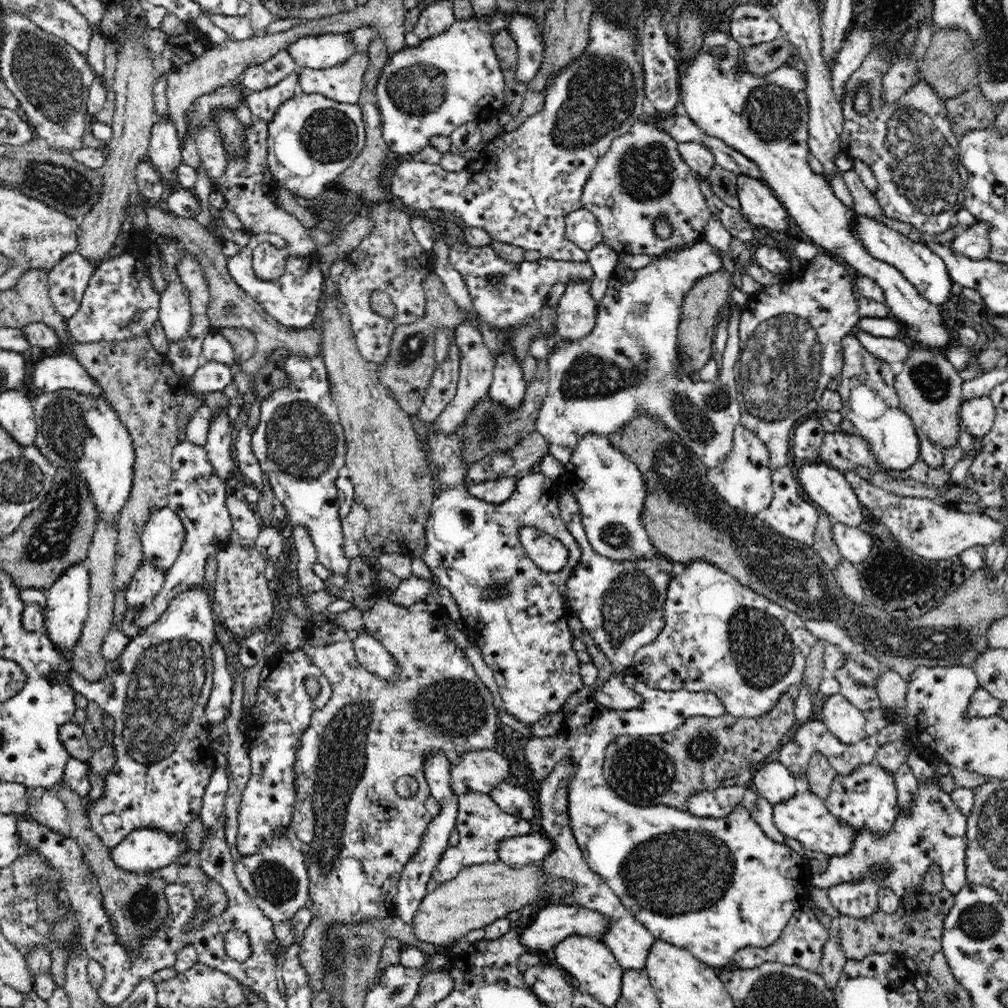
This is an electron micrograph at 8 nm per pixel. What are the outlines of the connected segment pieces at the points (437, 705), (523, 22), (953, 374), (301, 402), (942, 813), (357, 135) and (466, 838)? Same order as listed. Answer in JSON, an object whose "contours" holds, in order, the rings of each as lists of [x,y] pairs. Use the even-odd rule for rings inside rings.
{"contours":[[[[380,590],[374,594],[375,601],[371,608],[363,611],[363,624],[368,634],[371,634],[379,640],[388,650],[389,654],[394,658],[397,668],[397,677],[395,679],[383,680],[379,676],[368,672],[356,658],[353,641],[346,635],[346,631],[339,626],[334,626],[330,620],[323,622],[320,626],[310,624],[310,628],[306,630],[306,638],[304,640],[302,650],[306,653],[306,657],[315,665],[320,667],[322,674],[326,676],[332,686],[332,694],[328,702],[322,708],[316,708],[312,712],[308,728],[304,730],[300,738],[299,749],[296,753],[296,762],[294,765],[294,791],[296,792],[296,805],[293,806],[292,821],[290,827],[294,830],[296,838],[302,842],[301,852],[304,856],[304,861],[308,874],[310,874],[310,890],[309,896],[312,896],[314,904],[318,906],[318,914],[314,918],[314,922],[310,922],[308,929],[305,930],[304,936],[300,942],[300,964],[304,967],[305,976],[312,994],[323,990],[323,972],[325,971],[327,962],[326,958],[321,953],[321,942],[325,937],[326,930],[332,926],[352,926],[352,925],[368,925],[373,921],[379,921],[386,918],[396,916],[395,896],[397,893],[397,884],[400,880],[402,870],[406,864],[414,857],[414,854],[421,846],[423,836],[426,834],[428,824],[433,820],[433,817],[425,808],[425,802],[431,796],[430,788],[428,787],[427,776],[424,773],[426,768],[426,760],[432,754],[442,754],[449,760],[451,764],[459,762],[460,758],[468,751],[484,751],[495,750],[496,746],[496,728],[498,728],[498,712],[492,705],[492,695],[490,689],[479,679],[469,658],[462,653],[462,650],[456,647],[456,643],[446,635],[445,626],[436,626],[434,624],[434,616],[432,612],[422,610],[408,610],[408,607],[396,605],[387,598],[387,591]],[[409,775],[414,777],[418,782],[419,788],[417,795],[412,798],[400,798],[395,790],[395,782],[402,776]]],[[[496,10],[487,17],[455,20],[446,32],[427,38],[417,46],[406,46],[402,51],[395,52],[391,59],[388,58],[378,77],[375,91],[382,117],[381,133],[392,155],[416,154],[430,145],[430,138],[449,137],[462,124],[484,122],[492,116],[503,118],[506,81],[504,81],[504,73],[493,47],[494,37],[500,30],[507,30],[517,44],[519,64],[516,78],[518,82],[526,85],[528,80],[536,76],[537,69],[540,68],[543,27],[534,17],[520,13],[502,13]]],[[[920,348],[909,352],[908,360],[902,364],[902,372],[896,376],[895,389],[904,412],[911,416],[916,435],[926,439],[940,449],[948,451],[958,447],[960,437],[959,406],[962,404],[963,380],[951,360],[941,352],[921,351]]],[[[292,355],[284,362],[284,373],[290,377],[290,384],[273,390],[268,398],[261,401],[261,419],[252,432],[252,452],[260,463],[261,470],[268,476],[275,500],[283,503],[287,512],[289,526],[305,526],[317,550],[317,562],[328,569],[325,590],[338,594],[348,582],[350,559],[343,549],[343,528],[339,512],[336,479],[338,470],[344,466],[345,435],[339,421],[336,401],[331,395],[331,382],[323,356],[305,358]]],[[[938,766],[928,780],[918,781],[908,810],[901,810],[888,832],[866,832],[866,829],[861,829],[864,832],[856,833],[850,854],[830,858],[823,873],[811,876],[811,885],[827,889],[837,884],[860,882],[866,878],[869,868],[876,865],[886,871],[884,876],[877,878],[879,886],[888,887],[902,900],[910,899],[920,890],[928,867],[936,864],[940,867],[945,889],[954,895],[962,890],[969,883],[966,878],[967,818],[953,802],[956,794],[946,794],[940,788],[942,773],[944,768]]],[[[302,92],[286,100],[276,110],[275,117],[267,127],[267,161],[275,186],[285,188],[299,198],[312,199],[324,191],[329,183],[337,181],[338,176],[352,166],[366,144],[363,110],[360,105],[343,104],[318,92]]],[[[476,792],[459,796],[456,830],[459,832],[460,842],[442,854],[440,862],[432,873],[431,877],[438,884],[452,880],[463,868],[497,862],[502,842],[532,832],[529,820],[522,820],[511,813],[503,812],[490,795]]]]}

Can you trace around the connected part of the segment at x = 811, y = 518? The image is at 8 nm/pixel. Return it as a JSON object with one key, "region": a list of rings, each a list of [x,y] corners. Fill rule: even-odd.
{"region":[[[788,465],[782,466],[782,468],[776,468],[776,470],[772,472],[771,477],[775,494],[772,497],[769,507],[760,511],[756,515],[756,519],[760,523],[763,522],[763,526],[774,531],[774,533],[784,535],[794,541],[812,546],[815,541],[814,532],[816,522],[818,522],[820,509],[812,503],[812,501],[808,502],[804,500],[804,492],[801,489],[801,484],[796,482],[794,470],[792,470]]]}

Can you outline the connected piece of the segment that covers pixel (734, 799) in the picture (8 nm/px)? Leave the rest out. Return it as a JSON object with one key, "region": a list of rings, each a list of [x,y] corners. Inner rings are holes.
{"region":[[[718,786],[714,790],[696,790],[690,794],[687,809],[698,817],[726,817],[741,804],[745,786]]]}

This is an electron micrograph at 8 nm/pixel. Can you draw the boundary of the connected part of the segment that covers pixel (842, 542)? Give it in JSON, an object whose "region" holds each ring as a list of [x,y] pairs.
{"region":[[[842,523],[831,524],[834,542],[844,559],[853,564],[860,563],[870,554],[872,540],[860,527],[849,527]]]}

